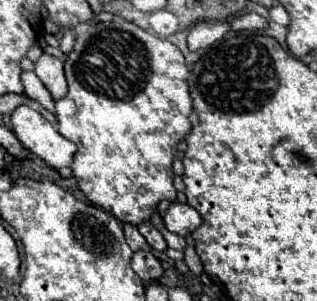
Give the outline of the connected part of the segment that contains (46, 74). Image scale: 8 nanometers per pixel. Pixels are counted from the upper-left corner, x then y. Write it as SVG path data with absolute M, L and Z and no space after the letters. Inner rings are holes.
M43 53L35 61L35 75L49 89L49 93L55 101L67 95L67 81L63 75L63 61L61 59L55 59L55 57Z

